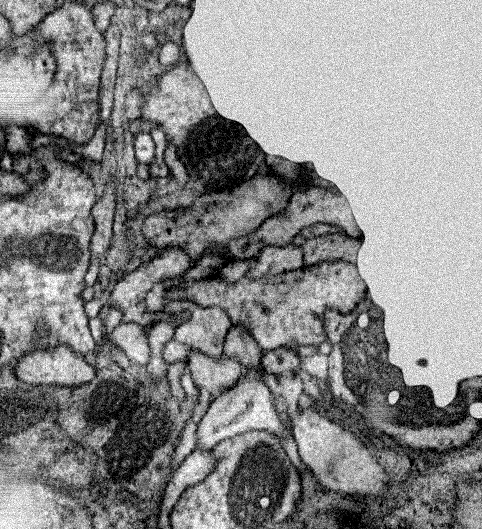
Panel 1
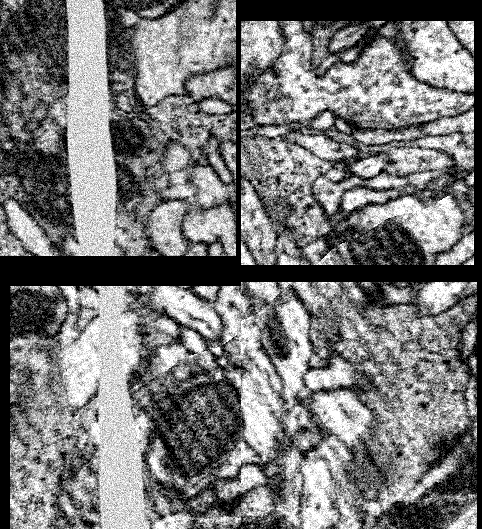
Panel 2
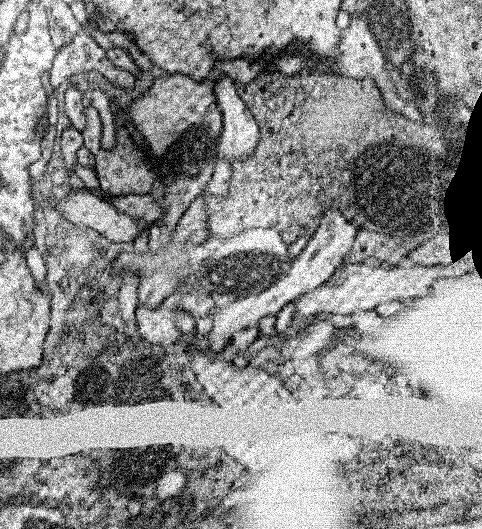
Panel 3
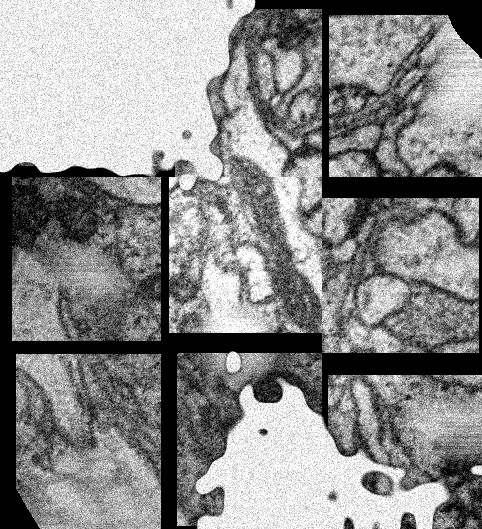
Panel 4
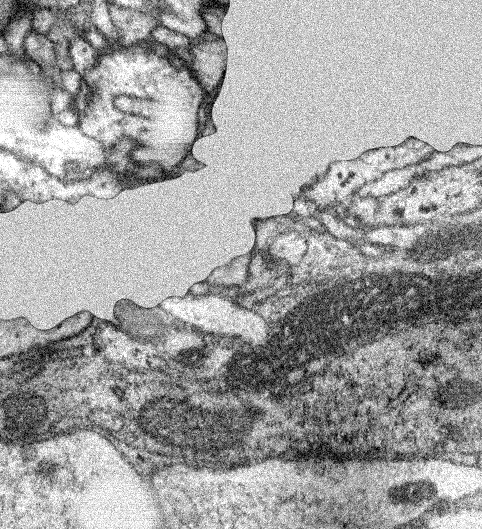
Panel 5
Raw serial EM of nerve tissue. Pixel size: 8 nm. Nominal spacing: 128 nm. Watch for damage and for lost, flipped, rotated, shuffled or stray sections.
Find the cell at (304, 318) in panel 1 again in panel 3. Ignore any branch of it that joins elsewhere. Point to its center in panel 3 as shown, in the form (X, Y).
(364, 288)

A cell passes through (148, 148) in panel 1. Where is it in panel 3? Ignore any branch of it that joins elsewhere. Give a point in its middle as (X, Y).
(75, 111)

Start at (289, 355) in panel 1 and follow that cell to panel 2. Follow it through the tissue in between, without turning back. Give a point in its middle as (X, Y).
(195, 344)

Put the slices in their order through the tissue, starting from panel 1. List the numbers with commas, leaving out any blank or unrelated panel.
1, 2, 3, 4, 5

